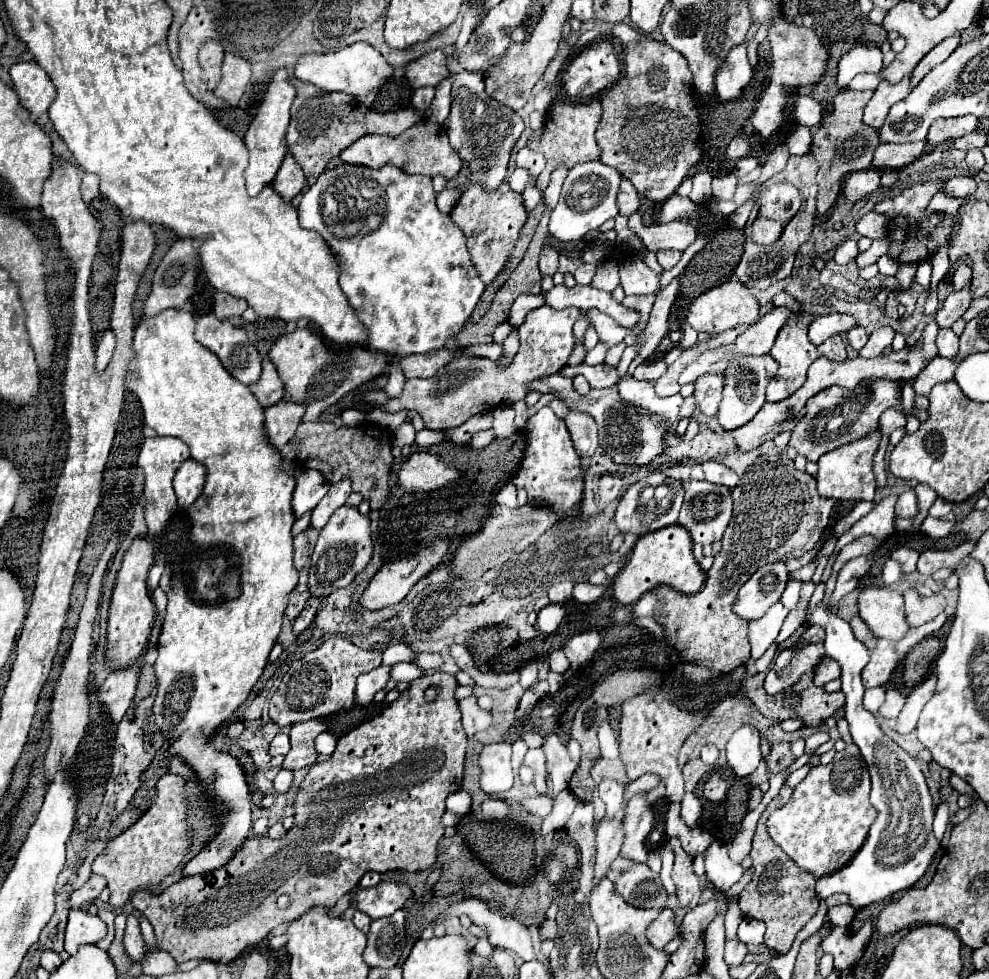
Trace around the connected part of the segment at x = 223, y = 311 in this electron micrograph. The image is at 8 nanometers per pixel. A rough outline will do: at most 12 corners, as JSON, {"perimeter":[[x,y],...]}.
{"perimeter":[[214,294],[214,316],[220,320],[242,316],[242,298]]}

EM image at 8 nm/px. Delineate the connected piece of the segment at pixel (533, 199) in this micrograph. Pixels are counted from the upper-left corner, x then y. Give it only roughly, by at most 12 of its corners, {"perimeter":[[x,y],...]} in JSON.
{"perimeter":[[534,182],[522,192],[524,206],[530,212],[540,200],[538,192]]}

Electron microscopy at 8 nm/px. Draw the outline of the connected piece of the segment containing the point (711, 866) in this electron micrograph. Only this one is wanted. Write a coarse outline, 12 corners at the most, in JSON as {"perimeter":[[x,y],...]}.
{"perimeter":[[724,844],[706,850],[706,876],[720,892],[732,888],[744,874],[732,862]]}

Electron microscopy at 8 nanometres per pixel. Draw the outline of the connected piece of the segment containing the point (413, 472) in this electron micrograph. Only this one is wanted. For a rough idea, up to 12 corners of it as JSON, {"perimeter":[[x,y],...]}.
{"perimeter":[[412,454],[400,470],[406,492],[430,492],[458,478],[438,456]]}

